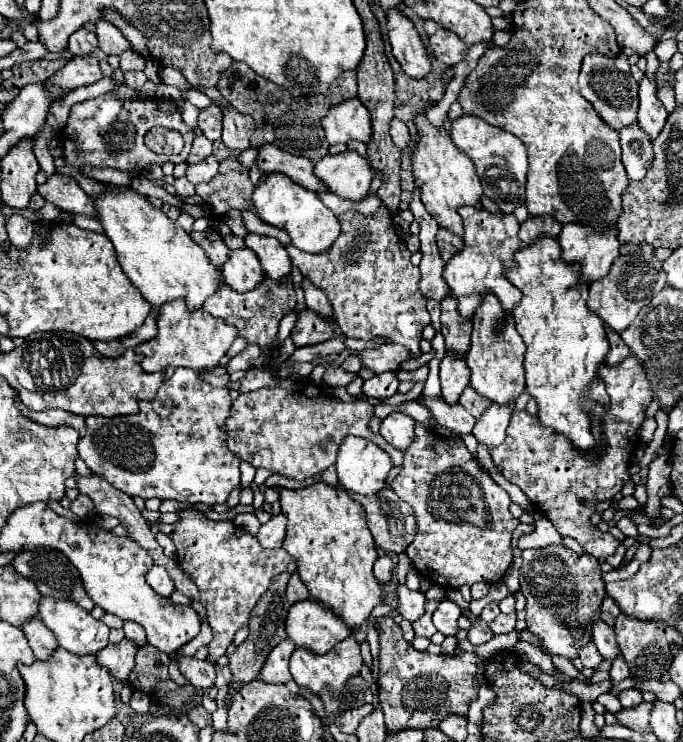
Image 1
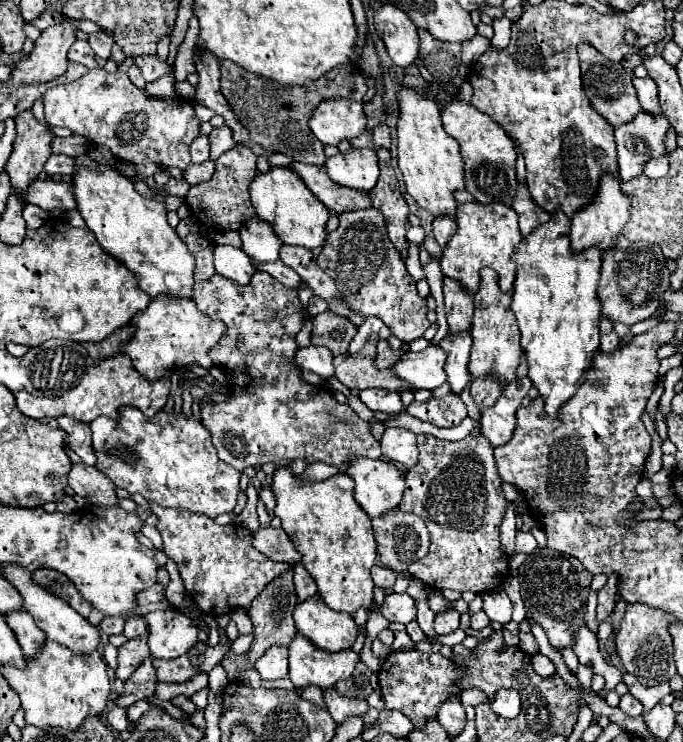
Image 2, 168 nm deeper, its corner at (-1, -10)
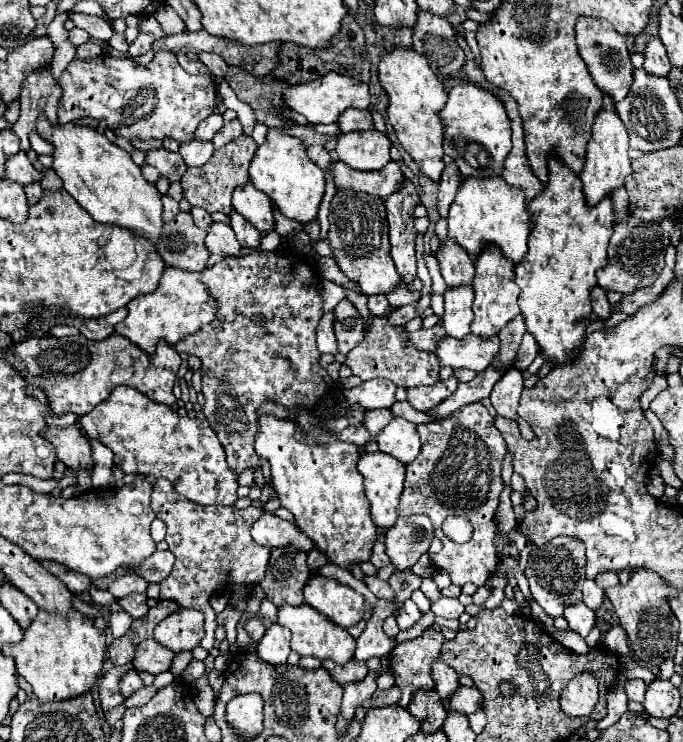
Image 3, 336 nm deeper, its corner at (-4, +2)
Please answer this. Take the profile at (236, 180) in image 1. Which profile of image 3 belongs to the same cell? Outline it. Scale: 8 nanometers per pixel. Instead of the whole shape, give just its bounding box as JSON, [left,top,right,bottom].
[180,134,256,214]

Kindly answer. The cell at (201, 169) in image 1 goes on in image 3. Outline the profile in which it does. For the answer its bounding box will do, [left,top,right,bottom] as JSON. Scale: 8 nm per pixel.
[180,140,214,166]

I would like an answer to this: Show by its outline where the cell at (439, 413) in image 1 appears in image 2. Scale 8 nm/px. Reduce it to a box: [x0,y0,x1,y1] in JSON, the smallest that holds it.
[407,394,467,428]

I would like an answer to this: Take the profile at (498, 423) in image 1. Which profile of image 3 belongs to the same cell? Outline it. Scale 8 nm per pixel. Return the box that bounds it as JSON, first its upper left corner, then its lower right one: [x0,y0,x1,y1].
[490,368,524,420]

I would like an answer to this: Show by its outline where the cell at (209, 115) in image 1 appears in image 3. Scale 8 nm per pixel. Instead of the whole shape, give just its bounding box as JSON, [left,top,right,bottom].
[212,120,242,150]

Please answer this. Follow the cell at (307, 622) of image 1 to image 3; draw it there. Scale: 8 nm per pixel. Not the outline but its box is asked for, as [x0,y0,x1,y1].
[304,574,364,630]

